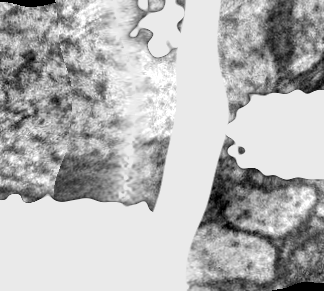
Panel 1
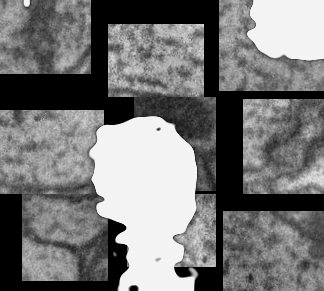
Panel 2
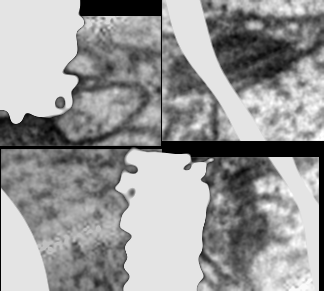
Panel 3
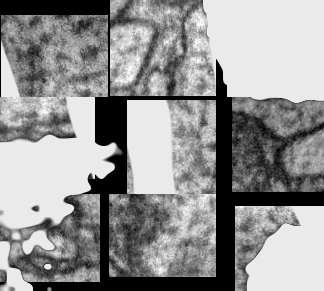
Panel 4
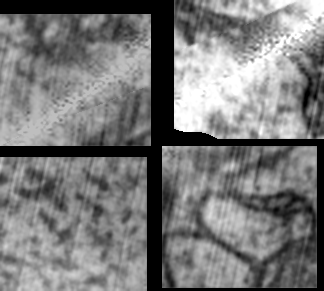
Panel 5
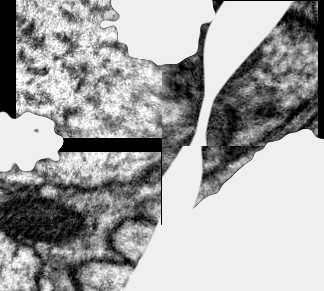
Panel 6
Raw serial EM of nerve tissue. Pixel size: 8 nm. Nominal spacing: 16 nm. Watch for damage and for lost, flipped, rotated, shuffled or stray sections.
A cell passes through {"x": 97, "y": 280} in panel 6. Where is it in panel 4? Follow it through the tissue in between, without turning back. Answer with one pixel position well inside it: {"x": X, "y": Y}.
{"x": 122, "y": 51}

